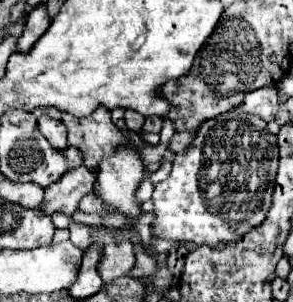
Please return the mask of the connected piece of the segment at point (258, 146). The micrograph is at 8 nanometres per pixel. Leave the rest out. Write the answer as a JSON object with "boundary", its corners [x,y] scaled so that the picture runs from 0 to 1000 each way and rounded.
{"boundary":[[[795,361],[700,401],[659,474],[597,513],[584,579],[529,613],[522,772],[549,791],[713,818],[816,798],[911,719],[945,540],[945,447],[918,440],[884,387]]]}

